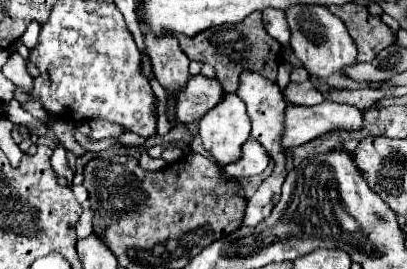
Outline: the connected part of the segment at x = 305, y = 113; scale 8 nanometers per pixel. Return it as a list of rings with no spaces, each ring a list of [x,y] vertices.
[[[323,101],[313,107],[289,103],[285,109],[285,137],[281,147],[303,145],[333,129],[359,129],[361,111],[353,105]]]

